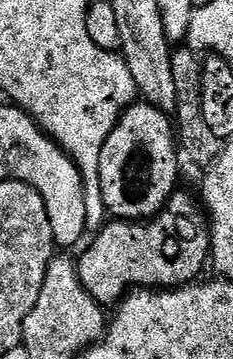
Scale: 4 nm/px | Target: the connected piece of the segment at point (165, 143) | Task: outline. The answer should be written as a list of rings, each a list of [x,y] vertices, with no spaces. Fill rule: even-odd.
[[[136,102],[123,111],[105,148],[101,150],[101,204],[120,220],[146,220],[156,216],[176,190],[181,152],[170,115],[151,104]]]

